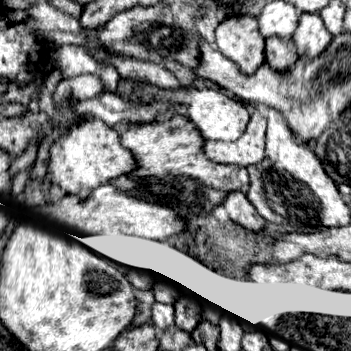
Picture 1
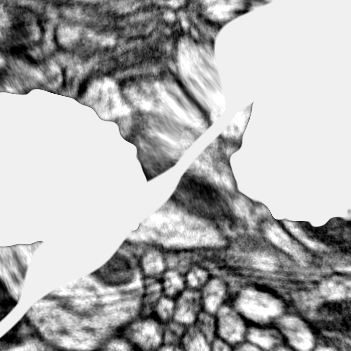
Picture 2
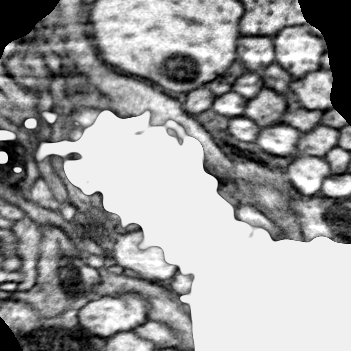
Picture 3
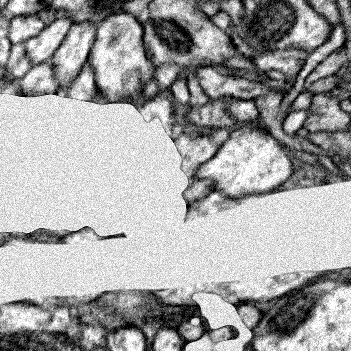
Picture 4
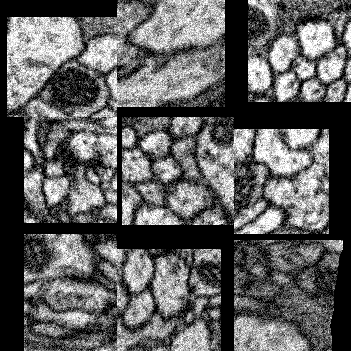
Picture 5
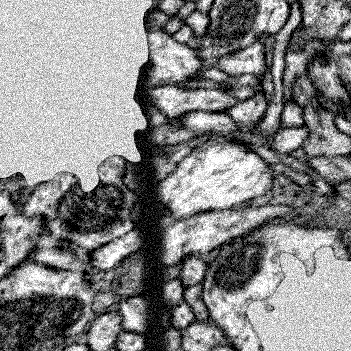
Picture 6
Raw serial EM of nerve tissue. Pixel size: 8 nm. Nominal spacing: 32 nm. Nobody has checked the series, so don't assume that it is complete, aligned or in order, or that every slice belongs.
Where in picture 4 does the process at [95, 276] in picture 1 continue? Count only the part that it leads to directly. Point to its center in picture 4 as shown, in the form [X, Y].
[321, 325]

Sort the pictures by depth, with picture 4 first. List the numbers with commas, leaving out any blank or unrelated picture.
4, 6, 5, 2, 3, 1

